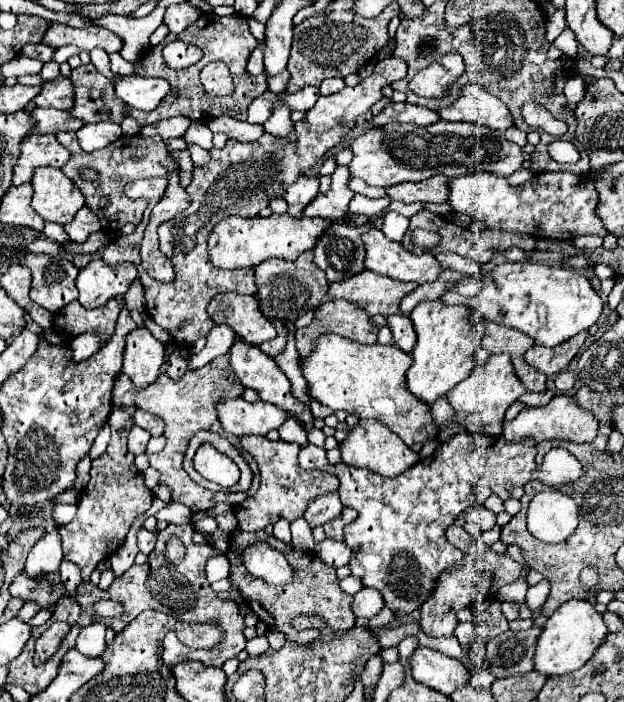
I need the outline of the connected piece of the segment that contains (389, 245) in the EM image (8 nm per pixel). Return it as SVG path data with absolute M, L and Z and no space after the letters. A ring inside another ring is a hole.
M372 228L364 234L366 244L366 268L400 280L400 282L434 282L442 268L432 254L416 256L408 252L400 242L388 240L378 228Z

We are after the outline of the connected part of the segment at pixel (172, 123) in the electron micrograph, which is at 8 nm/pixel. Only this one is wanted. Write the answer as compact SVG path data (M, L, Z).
M176 116L176 118L168 118L168 120L160 120L156 124L144 126L140 136L156 136L158 134L164 140L168 140L168 138L180 138L188 130L188 126L190 126L190 118Z

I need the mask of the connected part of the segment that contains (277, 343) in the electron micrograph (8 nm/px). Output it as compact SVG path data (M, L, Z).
M280 332L280 336L278 336L278 338L274 338L274 340L270 340L270 342L260 344L260 350L262 350L262 352L266 352L268 356L276 356L278 352L282 352L284 344L286 344L286 336Z

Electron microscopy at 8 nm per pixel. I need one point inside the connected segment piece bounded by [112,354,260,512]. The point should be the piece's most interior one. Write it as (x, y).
(189, 404)

